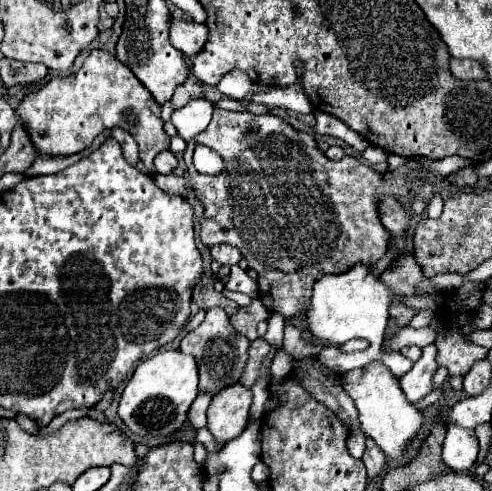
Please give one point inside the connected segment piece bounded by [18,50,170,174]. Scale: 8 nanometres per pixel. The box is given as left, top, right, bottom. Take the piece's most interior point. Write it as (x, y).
(64, 116)

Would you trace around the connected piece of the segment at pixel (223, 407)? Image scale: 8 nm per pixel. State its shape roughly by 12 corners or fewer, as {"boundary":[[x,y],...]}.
{"boundary":[[232,384],[214,394],[208,430],[228,442],[248,424],[252,392]]}

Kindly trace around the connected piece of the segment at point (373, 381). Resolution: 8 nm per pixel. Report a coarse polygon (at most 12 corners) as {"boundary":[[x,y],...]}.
{"boundary":[[380,362],[344,374],[362,432],[398,460],[422,412]]}

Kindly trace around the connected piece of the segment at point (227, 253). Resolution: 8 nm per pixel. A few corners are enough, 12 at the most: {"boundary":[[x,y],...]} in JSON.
{"boundary":[[228,244],[212,246],[210,254],[220,264],[236,264],[242,252]]}

